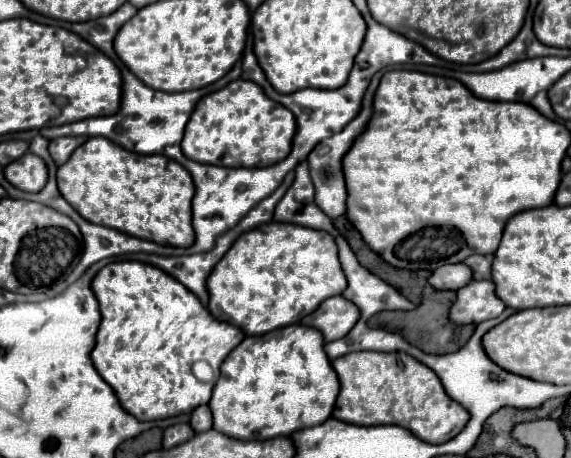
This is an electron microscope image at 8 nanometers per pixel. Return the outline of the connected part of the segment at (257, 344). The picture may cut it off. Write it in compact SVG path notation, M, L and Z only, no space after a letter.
M287 325L265 335L245 337L221 363L221 377L209 401L213 429L233 439L271 439L329 419L339 381L323 345L321 333L305 325Z

